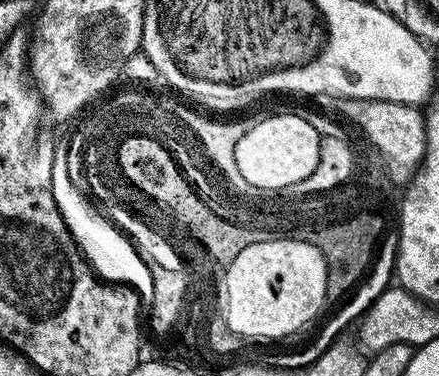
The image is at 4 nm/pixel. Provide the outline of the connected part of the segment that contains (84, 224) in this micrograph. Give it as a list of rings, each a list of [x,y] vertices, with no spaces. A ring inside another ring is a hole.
[[[60,143],[53,146],[54,162],[52,163],[52,195],[56,199],[56,207],[74,237],[74,242],[82,250],[82,256],[90,262],[90,268],[99,277],[110,283],[125,283],[138,294],[139,306],[149,307],[152,303],[152,275],[150,265],[140,254],[134,253],[130,261],[126,261],[126,249],[122,246],[123,234],[119,232],[111,220],[107,220],[96,208],[95,202],[76,184],[75,178],[67,172],[63,161],[66,149]]]

